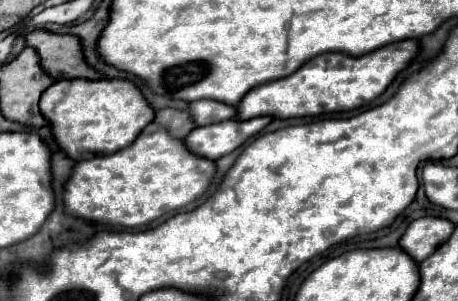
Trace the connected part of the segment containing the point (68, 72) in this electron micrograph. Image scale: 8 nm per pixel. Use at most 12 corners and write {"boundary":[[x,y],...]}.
{"boundary":[[35,30],[27,46],[39,52],[53,80],[99,80],[77,36]]}

